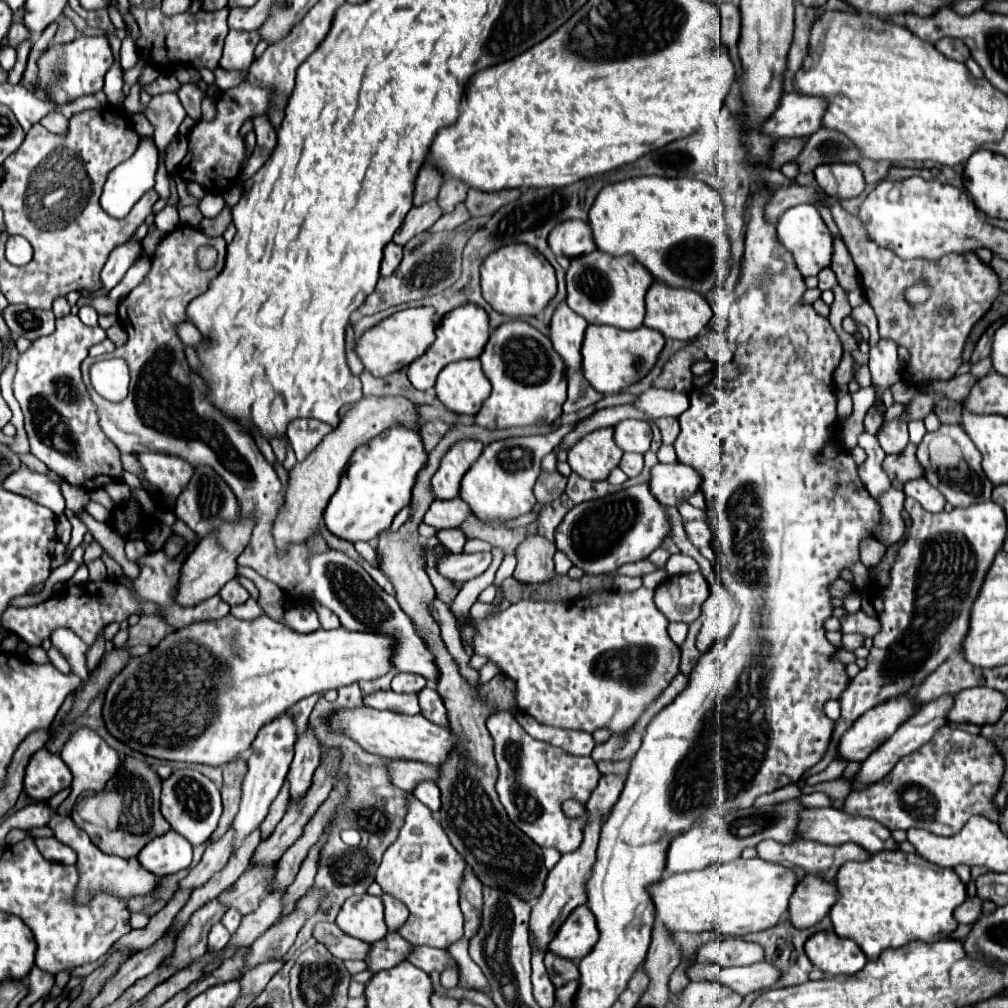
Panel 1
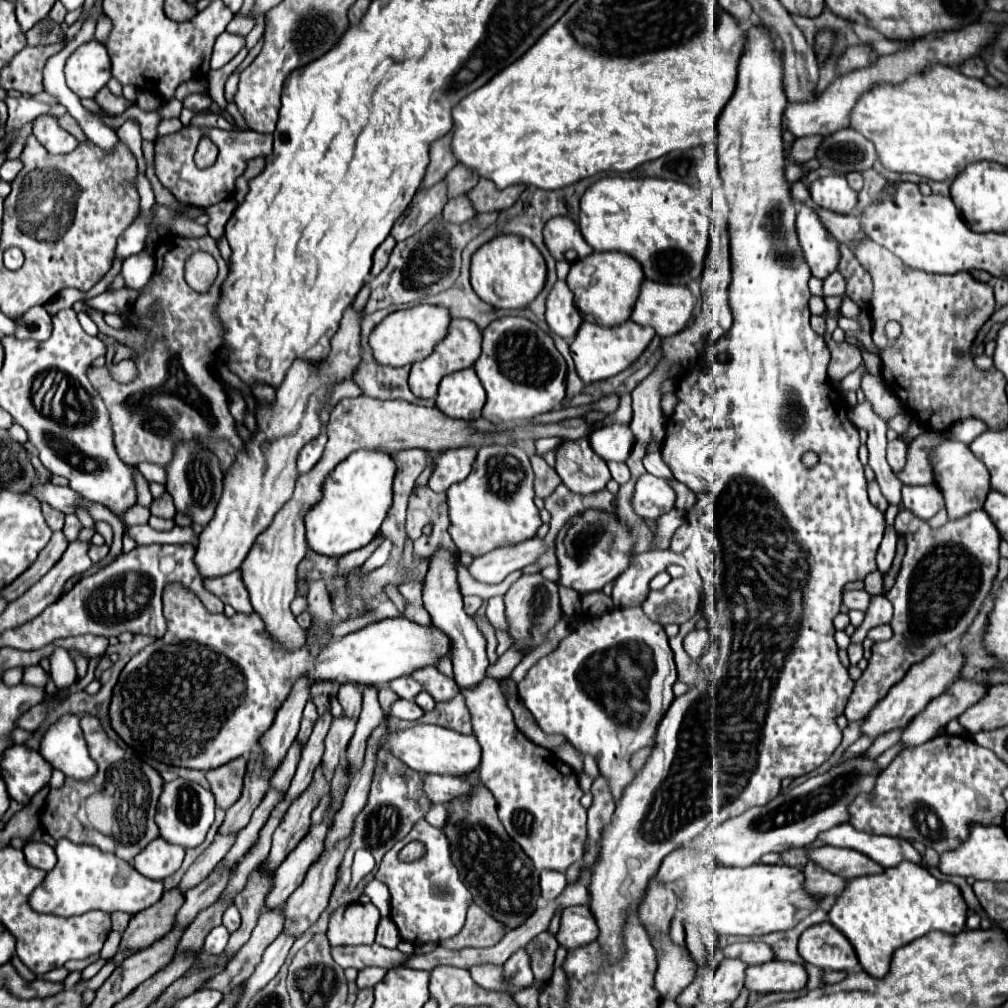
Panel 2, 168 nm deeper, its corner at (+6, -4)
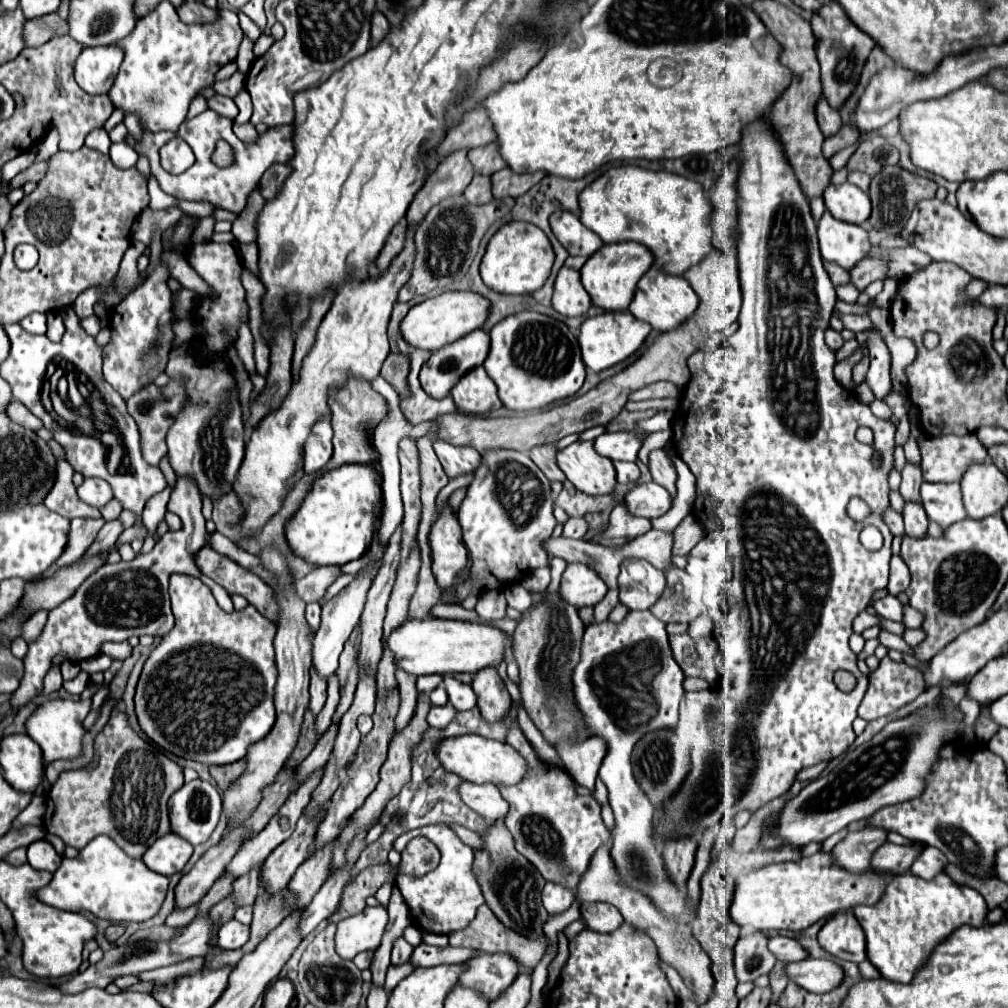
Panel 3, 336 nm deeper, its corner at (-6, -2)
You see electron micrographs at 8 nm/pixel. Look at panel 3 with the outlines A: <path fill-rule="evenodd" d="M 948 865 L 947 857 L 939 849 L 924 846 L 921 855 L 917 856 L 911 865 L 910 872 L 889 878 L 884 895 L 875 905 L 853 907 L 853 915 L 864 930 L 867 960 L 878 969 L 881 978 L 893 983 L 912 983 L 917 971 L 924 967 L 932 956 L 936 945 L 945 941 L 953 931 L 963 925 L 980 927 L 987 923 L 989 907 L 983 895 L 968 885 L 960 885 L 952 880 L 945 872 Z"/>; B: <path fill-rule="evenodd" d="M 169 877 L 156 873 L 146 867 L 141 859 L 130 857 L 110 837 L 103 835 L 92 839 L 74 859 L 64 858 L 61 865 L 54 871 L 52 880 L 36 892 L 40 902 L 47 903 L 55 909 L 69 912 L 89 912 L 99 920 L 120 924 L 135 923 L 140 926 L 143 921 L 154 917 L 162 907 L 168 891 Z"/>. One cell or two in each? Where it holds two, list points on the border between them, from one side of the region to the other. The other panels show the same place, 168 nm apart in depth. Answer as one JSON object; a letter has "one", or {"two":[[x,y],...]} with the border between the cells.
{"A":{"two":[[910,872],[927,880],[930,880],[940,872],[944,872]]},"B":"one"}

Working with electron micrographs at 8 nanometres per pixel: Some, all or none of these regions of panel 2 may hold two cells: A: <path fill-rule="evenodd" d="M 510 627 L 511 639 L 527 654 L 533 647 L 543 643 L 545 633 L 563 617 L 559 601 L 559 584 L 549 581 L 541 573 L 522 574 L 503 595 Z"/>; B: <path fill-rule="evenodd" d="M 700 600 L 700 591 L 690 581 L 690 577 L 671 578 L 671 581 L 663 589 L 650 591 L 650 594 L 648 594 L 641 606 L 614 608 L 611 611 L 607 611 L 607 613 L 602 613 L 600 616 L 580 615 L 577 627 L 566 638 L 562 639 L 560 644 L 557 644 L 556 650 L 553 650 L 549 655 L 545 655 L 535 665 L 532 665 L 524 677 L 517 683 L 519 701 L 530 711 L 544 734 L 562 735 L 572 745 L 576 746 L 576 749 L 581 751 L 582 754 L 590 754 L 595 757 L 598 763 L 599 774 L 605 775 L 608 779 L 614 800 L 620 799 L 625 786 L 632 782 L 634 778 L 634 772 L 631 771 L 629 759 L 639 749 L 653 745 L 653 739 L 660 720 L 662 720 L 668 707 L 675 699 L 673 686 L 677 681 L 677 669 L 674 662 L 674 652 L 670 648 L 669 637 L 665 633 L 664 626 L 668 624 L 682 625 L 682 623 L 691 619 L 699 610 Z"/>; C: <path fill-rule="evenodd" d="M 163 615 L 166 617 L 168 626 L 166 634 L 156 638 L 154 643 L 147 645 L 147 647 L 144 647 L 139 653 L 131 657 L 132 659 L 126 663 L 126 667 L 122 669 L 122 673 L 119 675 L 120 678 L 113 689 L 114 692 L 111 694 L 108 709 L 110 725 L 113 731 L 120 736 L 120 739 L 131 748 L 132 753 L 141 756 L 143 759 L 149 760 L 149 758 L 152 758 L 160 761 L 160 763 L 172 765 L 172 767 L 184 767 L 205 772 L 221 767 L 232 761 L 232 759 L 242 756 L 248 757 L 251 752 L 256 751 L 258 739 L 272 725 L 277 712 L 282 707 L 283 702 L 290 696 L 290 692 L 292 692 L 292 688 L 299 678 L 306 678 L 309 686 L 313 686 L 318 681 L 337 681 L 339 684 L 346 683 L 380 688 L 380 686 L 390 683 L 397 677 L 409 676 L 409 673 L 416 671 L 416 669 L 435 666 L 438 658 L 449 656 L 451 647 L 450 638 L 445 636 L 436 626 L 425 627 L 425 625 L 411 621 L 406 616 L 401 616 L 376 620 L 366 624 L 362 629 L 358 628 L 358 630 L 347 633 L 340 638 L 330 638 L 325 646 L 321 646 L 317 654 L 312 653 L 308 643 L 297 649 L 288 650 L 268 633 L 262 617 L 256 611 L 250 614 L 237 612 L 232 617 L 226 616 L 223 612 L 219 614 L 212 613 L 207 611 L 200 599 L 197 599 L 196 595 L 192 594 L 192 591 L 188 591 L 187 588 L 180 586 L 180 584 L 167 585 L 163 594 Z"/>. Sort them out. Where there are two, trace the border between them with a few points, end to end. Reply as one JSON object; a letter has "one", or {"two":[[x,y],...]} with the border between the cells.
{"A":"one","B":{"two":[[641,605],[641,609],[651,620],[663,626]]},"C":"one"}

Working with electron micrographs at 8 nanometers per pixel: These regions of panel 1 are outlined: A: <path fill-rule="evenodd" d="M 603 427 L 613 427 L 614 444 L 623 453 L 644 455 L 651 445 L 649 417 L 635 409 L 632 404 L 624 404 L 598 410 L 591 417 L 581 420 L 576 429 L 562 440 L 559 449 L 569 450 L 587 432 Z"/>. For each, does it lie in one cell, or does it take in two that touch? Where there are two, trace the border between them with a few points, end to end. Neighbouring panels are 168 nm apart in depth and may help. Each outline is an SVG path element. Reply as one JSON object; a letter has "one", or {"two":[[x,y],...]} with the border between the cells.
{"A":{"two":[[648,421],[646,419],[629,417],[620,420],[612,426]]}}

